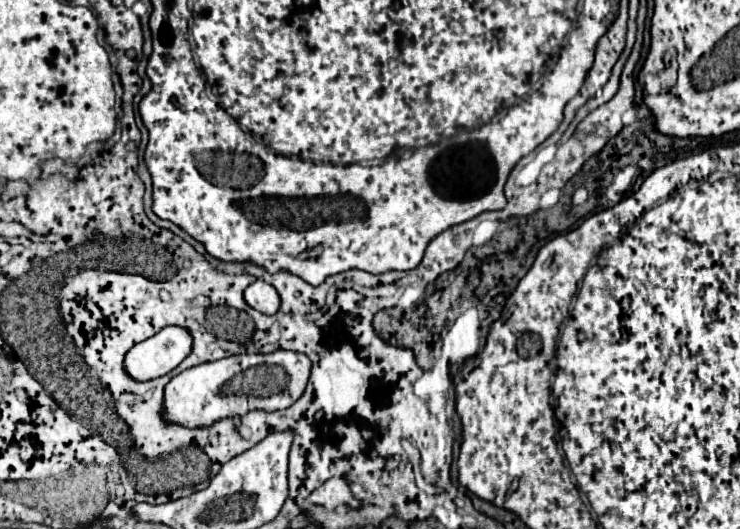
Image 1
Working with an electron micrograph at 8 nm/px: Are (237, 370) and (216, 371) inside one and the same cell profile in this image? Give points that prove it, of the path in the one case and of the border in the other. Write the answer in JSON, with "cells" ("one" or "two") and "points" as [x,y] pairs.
{"cells":"one","points":[[227,374]]}

